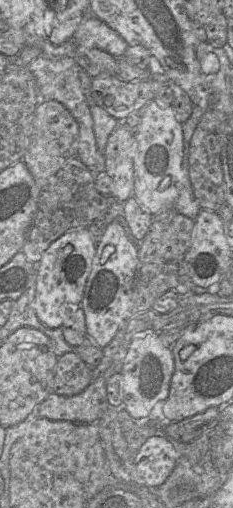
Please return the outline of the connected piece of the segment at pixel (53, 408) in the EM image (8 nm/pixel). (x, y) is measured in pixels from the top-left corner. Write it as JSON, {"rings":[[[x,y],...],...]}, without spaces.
{"rings":[[[114,361],[101,375],[96,375],[87,388],[73,396],[62,396],[52,392],[40,405],[39,416],[52,421],[73,423],[97,423],[105,410],[107,401],[107,379],[114,373]]]}

